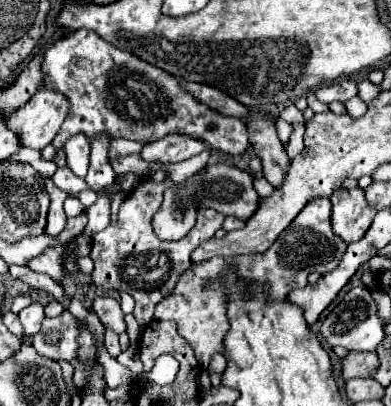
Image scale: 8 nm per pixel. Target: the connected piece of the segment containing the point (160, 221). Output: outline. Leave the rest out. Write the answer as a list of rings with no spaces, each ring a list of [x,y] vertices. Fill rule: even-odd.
[[[215,163],[215,165],[207,165],[203,179],[177,189],[167,189],[163,193],[163,203],[153,217],[153,227],[159,239],[165,239],[165,241],[183,239],[189,233],[189,229],[195,225],[197,209],[203,209],[203,207],[215,209],[223,215],[235,215],[237,219],[247,221],[257,209],[257,203],[259,203],[259,195],[253,189],[253,177],[249,173],[239,171],[233,165]]]

